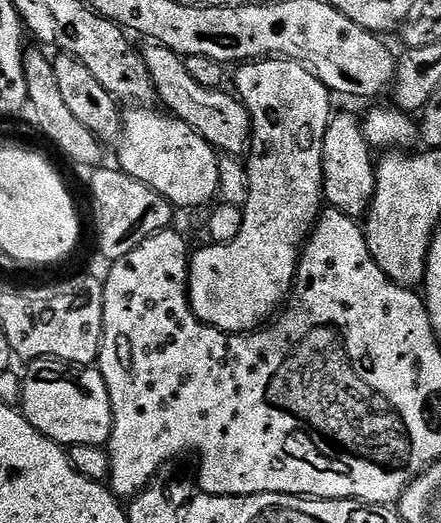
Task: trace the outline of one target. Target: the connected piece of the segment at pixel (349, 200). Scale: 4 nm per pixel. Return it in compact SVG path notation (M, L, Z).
M334 114L329 120L323 145L323 177L325 178L324 202L332 210L343 213L358 221L364 220L369 213L369 206L375 197L374 148L365 140L365 128L360 118L353 115Z

